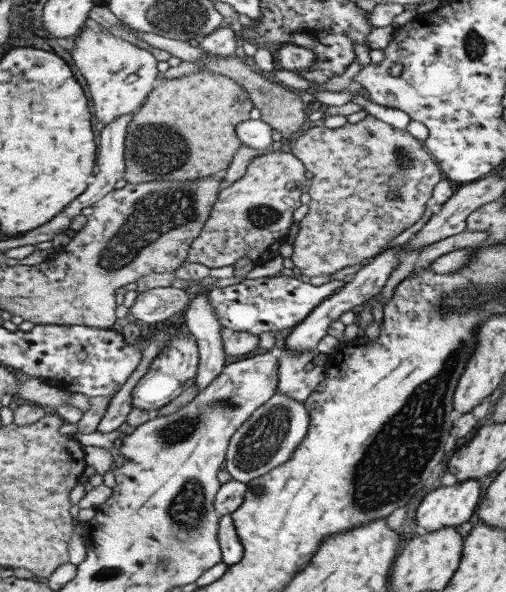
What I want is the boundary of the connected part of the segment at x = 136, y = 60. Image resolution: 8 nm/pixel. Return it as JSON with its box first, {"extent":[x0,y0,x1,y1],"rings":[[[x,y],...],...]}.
{"extent":[70,20,161,125],"rings":[[[86,20],[74,37],[75,45],[70,50],[70,55],[90,92],[89,100],[94,108],[95,120],[106,125],[119,116],[135,112],[144,103],[161,74],[155,69],[157,61],[151,53],[134,47],[104,28],[93,30],[89,22]]]}

